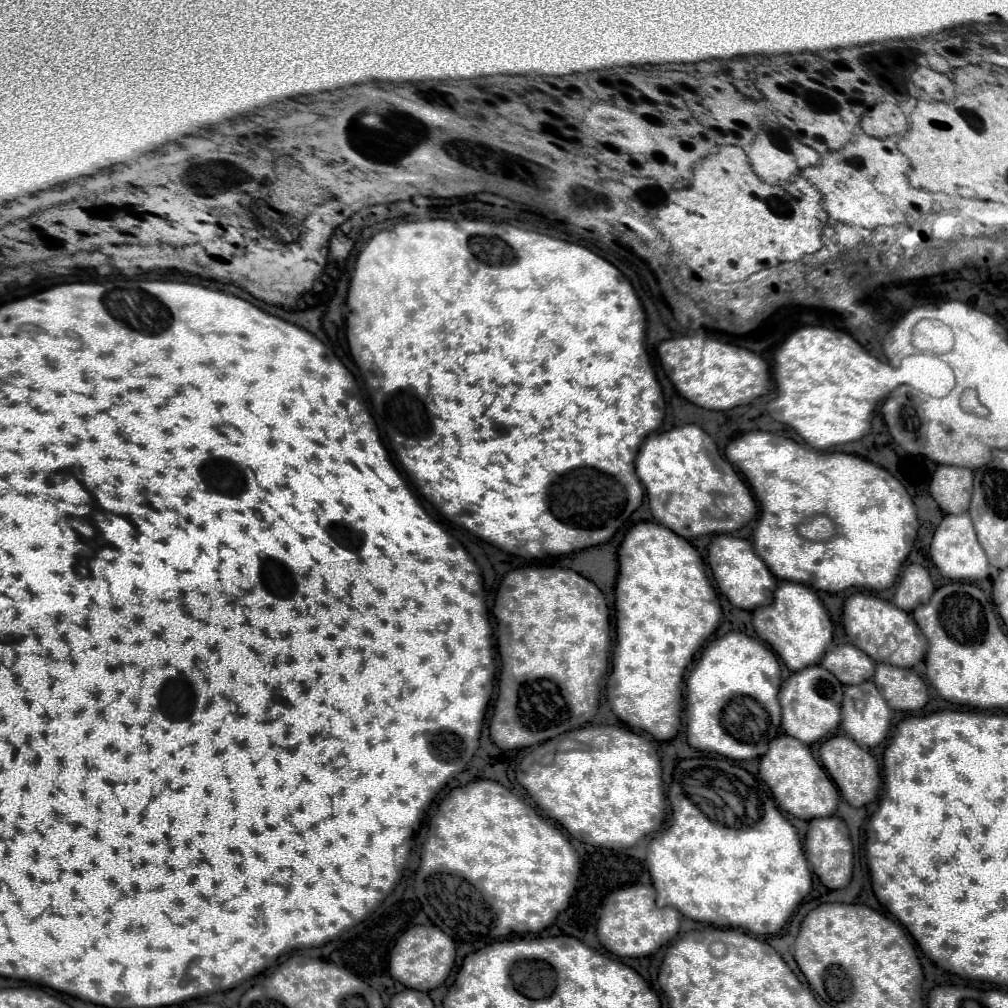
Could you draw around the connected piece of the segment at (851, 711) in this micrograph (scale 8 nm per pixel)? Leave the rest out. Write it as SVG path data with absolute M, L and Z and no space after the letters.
M873 681L843 689L841 727L859 747L877 747L885 741L891 725L891 709L881 699Z

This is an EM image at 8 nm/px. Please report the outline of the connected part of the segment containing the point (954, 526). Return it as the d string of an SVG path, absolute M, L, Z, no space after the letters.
M967 513L961 515L945 515L939 527L935 529L931 549L929 549L931 561L939 569L939 573L947 579L955 581L979 581L989 577L989 561L983 551L983 547L977 541L977 535L973 531L973 523Z

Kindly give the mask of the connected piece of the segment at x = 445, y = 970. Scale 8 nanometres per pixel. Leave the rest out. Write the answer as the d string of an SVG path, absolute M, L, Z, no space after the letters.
M413 925L401 934L391 949L389 973L393 979L397 979L409 989L431 991L437 989L449 977L455 966L455 958L456 942L452 937L433 925Z

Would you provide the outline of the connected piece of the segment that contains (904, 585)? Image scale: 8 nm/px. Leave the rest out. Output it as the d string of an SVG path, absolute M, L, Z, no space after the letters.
M907 565L901 573L899 585L895 589L893 603L901 607L903 611L913 611L917 605L929 603L931 593L935 591L935 585L927 573L925 567L921 565Z

